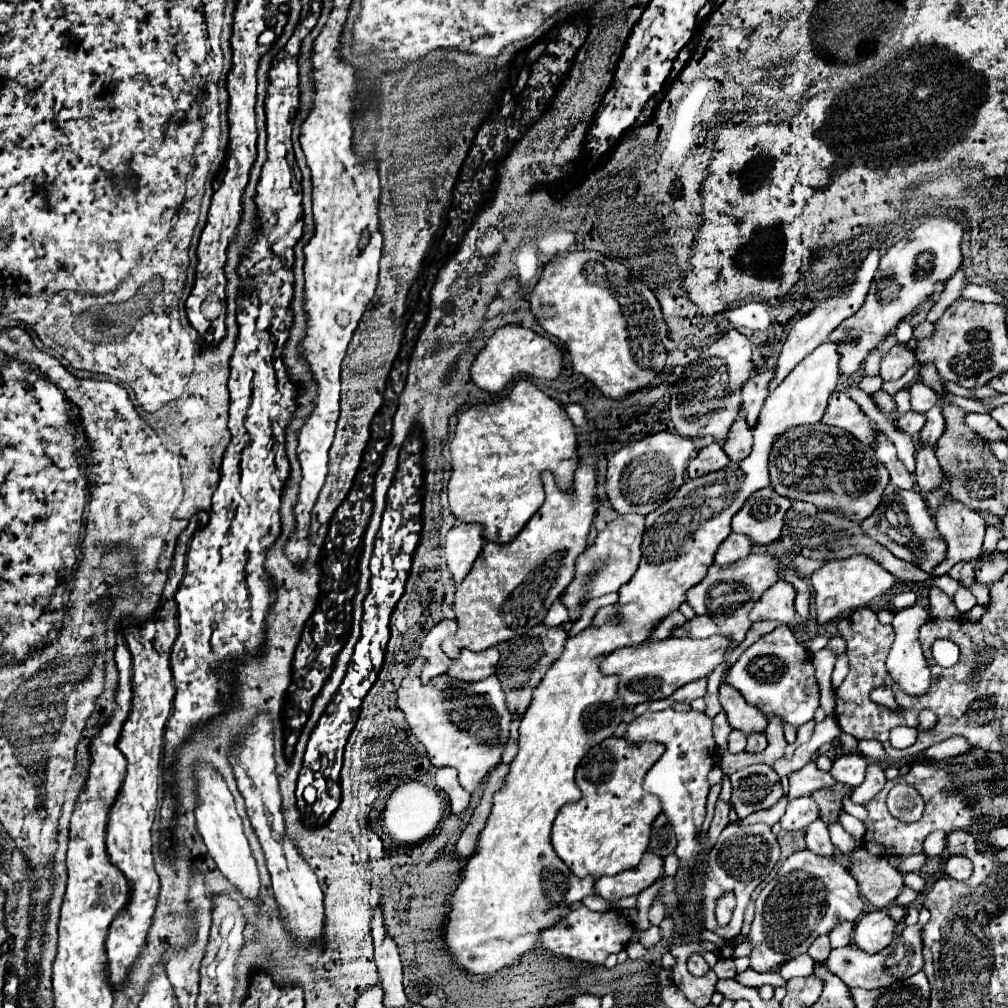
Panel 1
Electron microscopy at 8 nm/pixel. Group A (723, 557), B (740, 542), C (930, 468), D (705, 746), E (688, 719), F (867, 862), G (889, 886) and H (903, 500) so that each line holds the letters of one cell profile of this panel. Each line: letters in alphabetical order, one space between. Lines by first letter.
A B
C
D E
F G
H

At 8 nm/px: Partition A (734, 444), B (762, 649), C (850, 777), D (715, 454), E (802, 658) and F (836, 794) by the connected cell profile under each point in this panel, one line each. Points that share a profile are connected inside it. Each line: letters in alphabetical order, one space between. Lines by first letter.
A
B E
C
D
F

